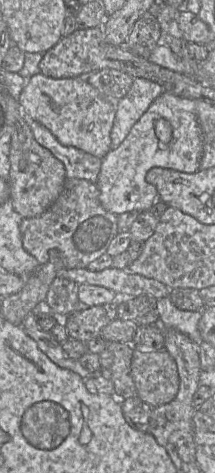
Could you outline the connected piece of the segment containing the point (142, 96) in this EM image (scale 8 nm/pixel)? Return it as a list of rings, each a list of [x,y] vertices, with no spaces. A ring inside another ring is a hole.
[[[134,78],[128,93],[115,101],[116,115],[110,133],[111,148],[116,149],[129,134],[131,128],[147,111],[164,89],[144,78]]]

